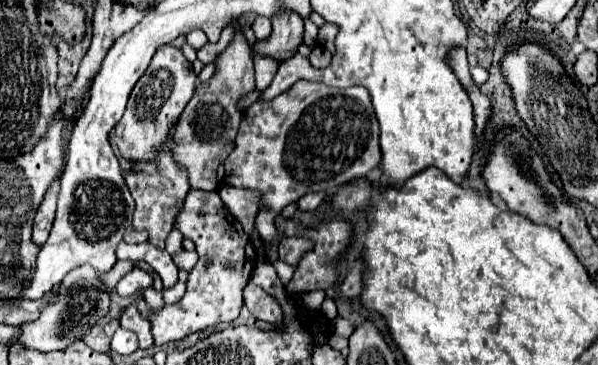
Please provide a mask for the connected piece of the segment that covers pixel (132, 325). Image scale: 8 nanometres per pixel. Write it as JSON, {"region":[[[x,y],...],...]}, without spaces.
{"region":[[[128,305],[122,311],[122,315],[120,315],[120,327],[128,329],[128,331],[134,331],[138,335],[138,347],[140,349],[152,347],[154,339],[152,339],[152,333],[150,333],[150,323],[148,323],[148,319],[144,319],[138,313],[138,309],[134,305]]]}

